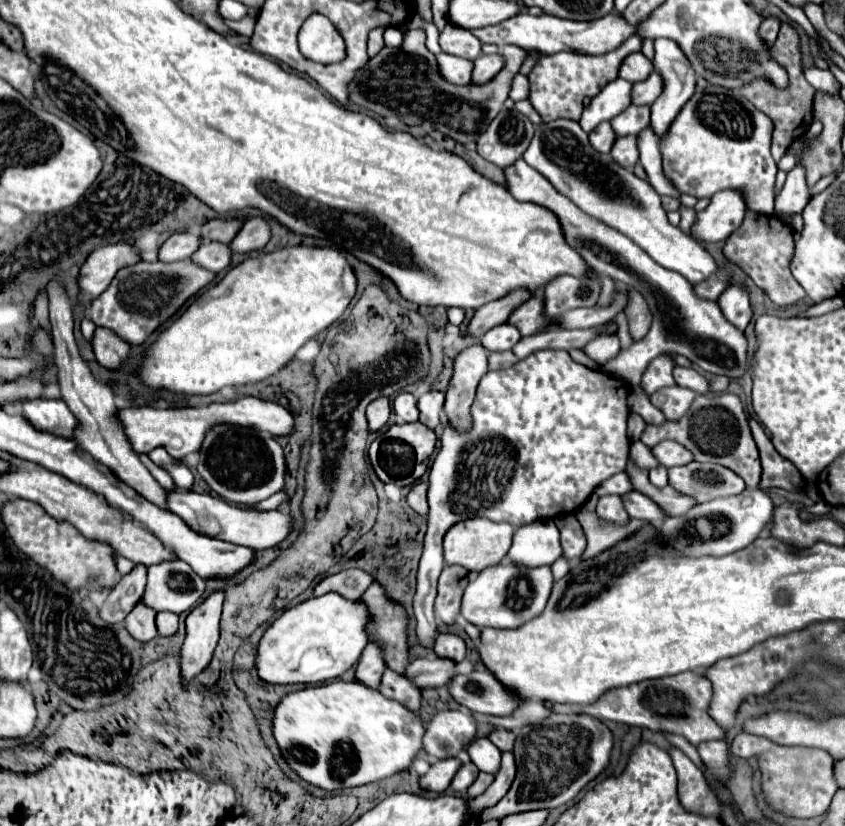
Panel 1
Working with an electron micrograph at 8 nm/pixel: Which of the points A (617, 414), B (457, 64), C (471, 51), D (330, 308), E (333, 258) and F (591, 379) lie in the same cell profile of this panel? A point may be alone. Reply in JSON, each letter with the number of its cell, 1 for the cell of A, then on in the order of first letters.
{"A":1,"B":2,"C":3,"D":4,"E":4,"F":1}

